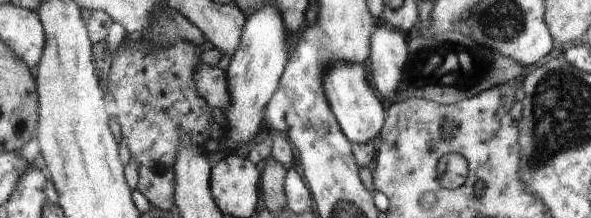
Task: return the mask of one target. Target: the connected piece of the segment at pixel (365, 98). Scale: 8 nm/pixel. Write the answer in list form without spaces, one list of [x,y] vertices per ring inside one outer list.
[[[336,62],[332,64],[324,78],[324,89],[327,93],[329,106],[332,107],[336,121],[340,129],[353,144],[373,143],[373,139],[382,131],[385,121],[385,111],[381,101],[377,99],[375,91],[369,87],[363,64],[349,64],[348,62]]]

